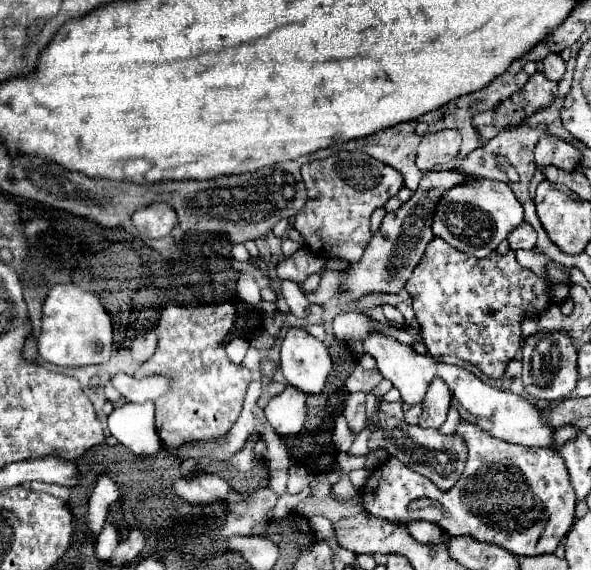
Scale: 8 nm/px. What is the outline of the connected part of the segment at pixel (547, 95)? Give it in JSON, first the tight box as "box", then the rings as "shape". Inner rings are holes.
{"box":[475,72,557,142],"shape":[[[535,72],[529,76],[527,84],[507,100],[501,102],[493,112],[483,112],[475,116],[475,128],[483,132],[483,142],[489,136],[489,130],[485,126],[495,126],[495,128],[505,128],[511,124],[519,124],[525,116],[533,114],[537,108],[543,108],[553,102],[557,96],[557,82],[551,82],[545,78],[543,72]]]}

